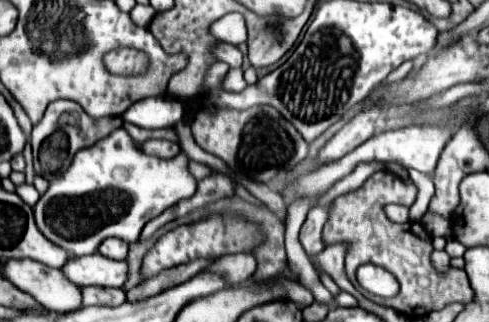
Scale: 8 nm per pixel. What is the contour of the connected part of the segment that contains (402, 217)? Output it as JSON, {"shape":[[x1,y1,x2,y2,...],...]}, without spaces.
{"shape":[[389,204,389,206,385,208,385,214,387,214,387,218,389,218,391,222,405,222,405,220,409,220,409,218,407,218,409,208,405,208,405,206]]}

